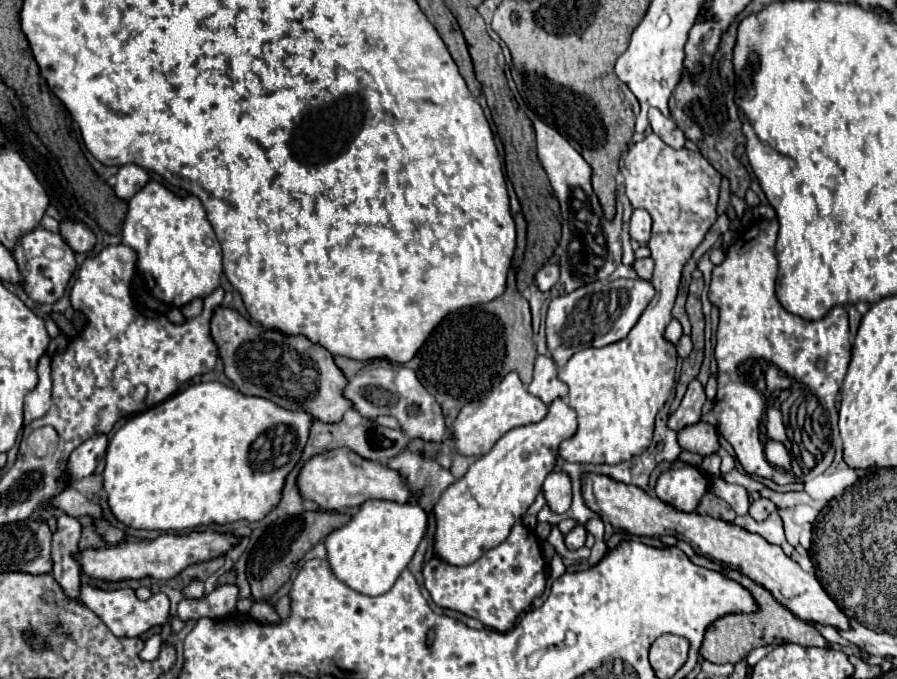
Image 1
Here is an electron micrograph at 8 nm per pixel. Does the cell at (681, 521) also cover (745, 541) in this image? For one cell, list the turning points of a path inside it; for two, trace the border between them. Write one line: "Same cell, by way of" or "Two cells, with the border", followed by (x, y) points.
Same cell, by way of (701, 523), (721, 550)

